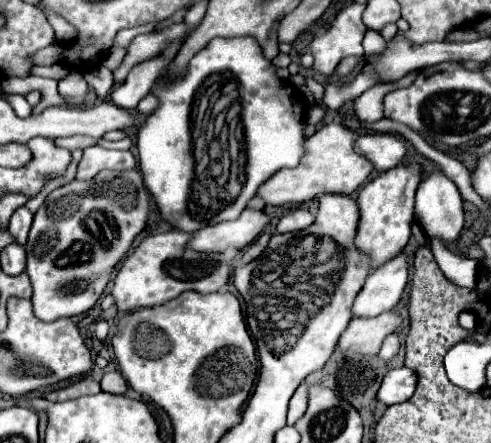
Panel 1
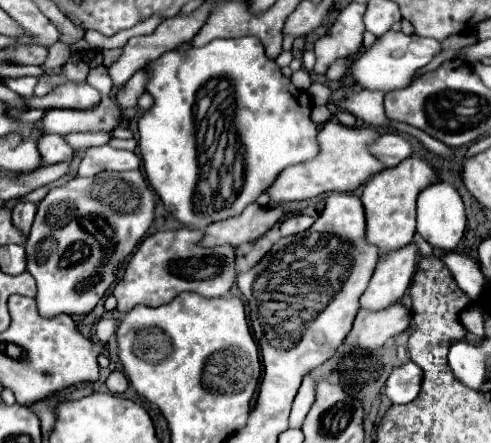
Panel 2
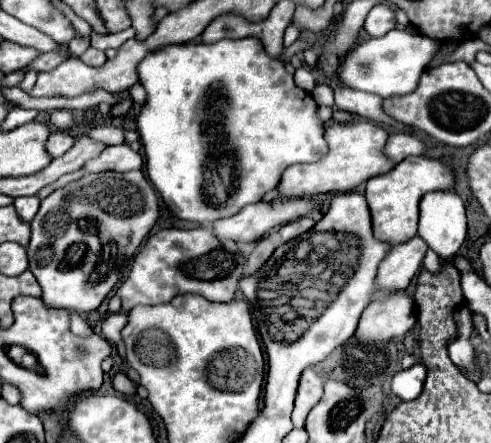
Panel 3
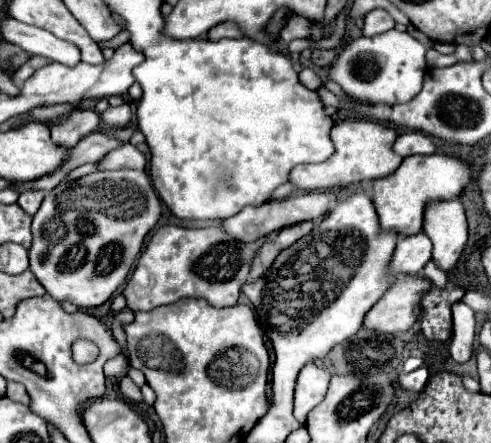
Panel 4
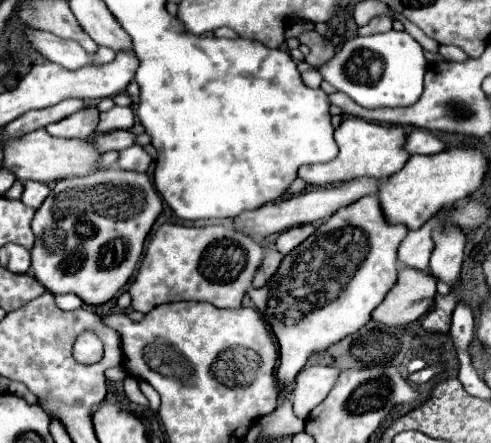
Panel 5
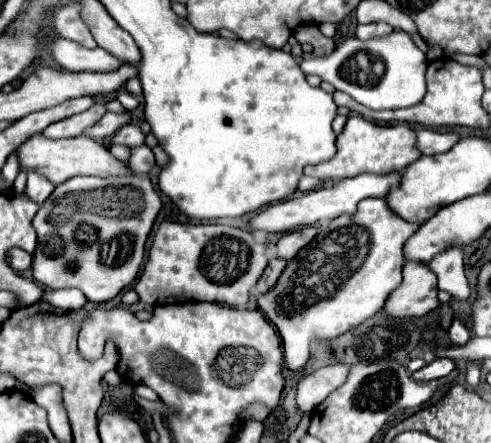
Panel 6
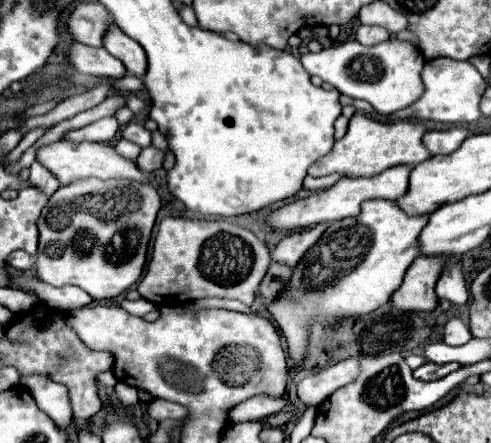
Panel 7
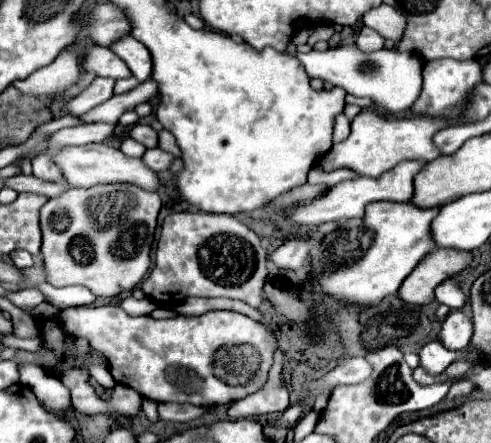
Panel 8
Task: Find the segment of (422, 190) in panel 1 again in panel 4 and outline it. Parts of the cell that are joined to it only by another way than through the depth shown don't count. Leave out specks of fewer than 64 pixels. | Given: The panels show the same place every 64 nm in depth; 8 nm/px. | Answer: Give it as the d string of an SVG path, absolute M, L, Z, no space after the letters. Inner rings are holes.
M460 198L430 200L424 210L422 230L432 240L434 262L450 274L468 240L466 214Z

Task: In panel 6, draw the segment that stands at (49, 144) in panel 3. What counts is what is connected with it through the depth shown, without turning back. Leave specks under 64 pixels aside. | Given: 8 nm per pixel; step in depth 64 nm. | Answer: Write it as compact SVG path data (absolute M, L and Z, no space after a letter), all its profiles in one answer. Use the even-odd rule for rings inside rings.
M98 102L98 104L94 104L92 108L88 108L88 110L80 112L80 114L74 114L74 116L70 116L70 118L64 118L64 120L60 120L60 122L50 124L42 134L48 136L48 138L54 138L54 140L56 140L56 138L82 136L84 130L90 128L90 126L94 126L104 112L106 112L104 104Z

